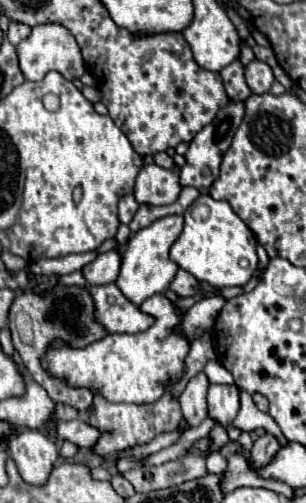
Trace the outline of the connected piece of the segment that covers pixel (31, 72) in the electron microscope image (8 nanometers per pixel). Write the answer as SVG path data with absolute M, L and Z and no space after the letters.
M49 23L33 27L31 35L25 41L21 41L21 45L17 45L17 55L19 55L19 69L27 81L41 81L49 71L57 71L65 79L73 81L87 71L75 37L63 25Z

